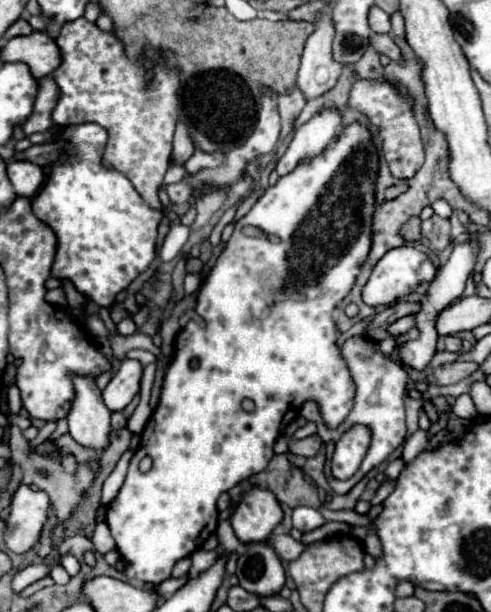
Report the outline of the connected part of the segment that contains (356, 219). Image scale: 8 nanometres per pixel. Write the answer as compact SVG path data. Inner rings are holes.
M350 124L348 128L344 128L338 136L338 140L328 146L324 150L322 156L316 156L312 162L304 162L298 164L294 172L282 176L276 186L270 186L266 190L266 194L256 202L256 206L242 218L236 222L234 232L230 236L230 240L226 242L226 250L220 254L220 258L216 260L216 266L212 268L210 276L206 278L204 286L200 288L198 294L198 302L196 302L196 312L206 320L206 328L200 328L194 320L190 320L186 324L184 330L178 332L176 340L174 340L174 358L168 366L168 372L164 376L164 386L162 386L162 394L160 394L160 404L158 404L158 416L156 412L152 414L152 418L148 420L142 436L140 436L140 448L136 450L134 458L130 460L130 468L128 468L128 476L116 496L116 500L112 504L108 504L106 510L106 522L112 530L112 536L116 540L116 548L122 556L124 562L124 574L128 578L140 580L140 582L152 582L152 584L160 584L162 580L170 578L172 566L190 556L192 552L200 550L202 544L208 540L210 534L214 534L216 524L218 524L218 510L216 510L216 500L222 492L228 492L230 488L234 488L238 482L262 472L266 468L266 464L270 462L270 458L274 456L274 442L276 438L284 432L284 428L300 414L300 406L306 400L316 400L320 404L324 422L330 428L336 428L350 412L352 402L354 402L354 392L356 386L352 384L350 372L346 368L346 362L340 354L340 348L336 346L336 338L338 338L338 328L332 320L332 310L336 308L336 304L340 300L344 300L344 296L350 292L350 288L356 282L356 276L360 272L360 266L364 264L368 252L370 252L370 244L372 244L372 212L374 212L374 178L378 172L378 156L376 156L376 148L372 144L370 132L366 130L366 126L362 124ZM244 226L256 226L260 230L264 230L266 234L274 234L278 240L270 242L268 238L250 238L242 234ZM244 398L254 400L256 408L254 412L244 412L240 402ZM146 456L152 458L152 468L146 474L140 474L138 470L138 462Z

